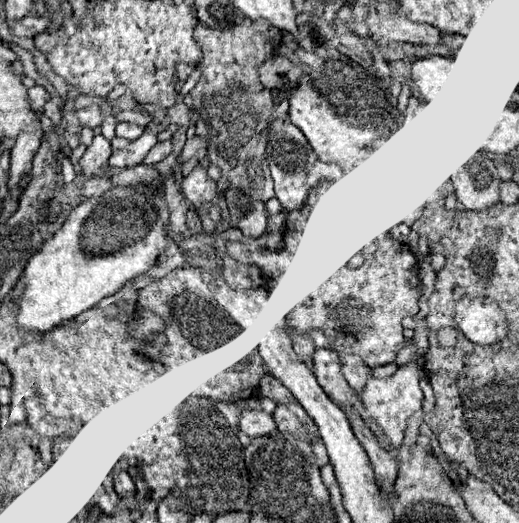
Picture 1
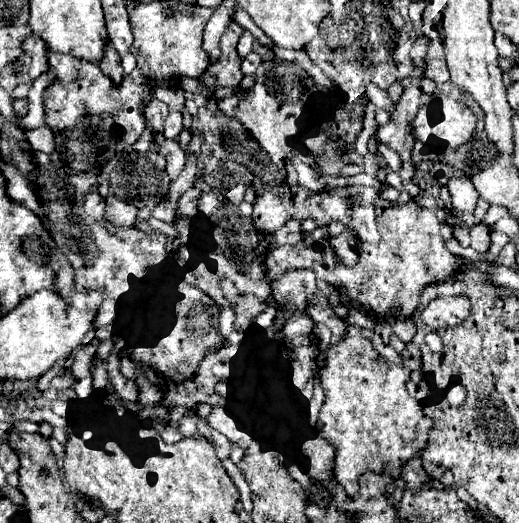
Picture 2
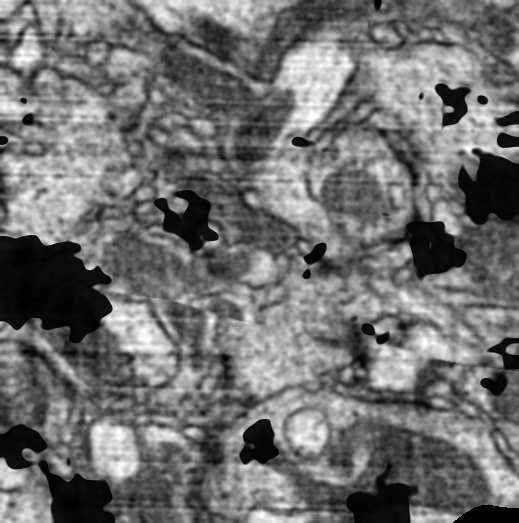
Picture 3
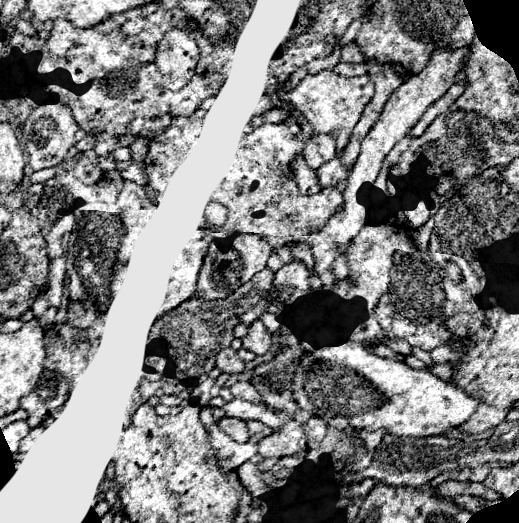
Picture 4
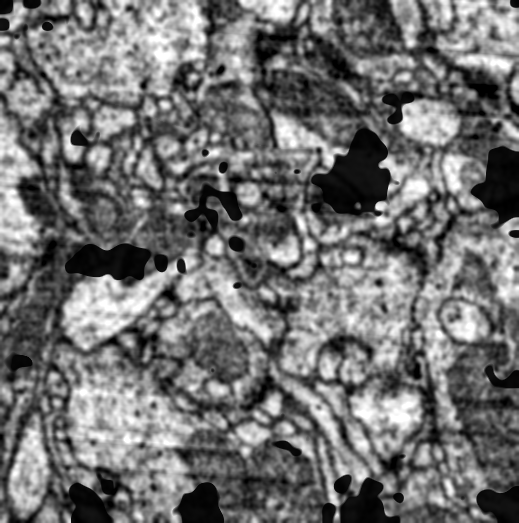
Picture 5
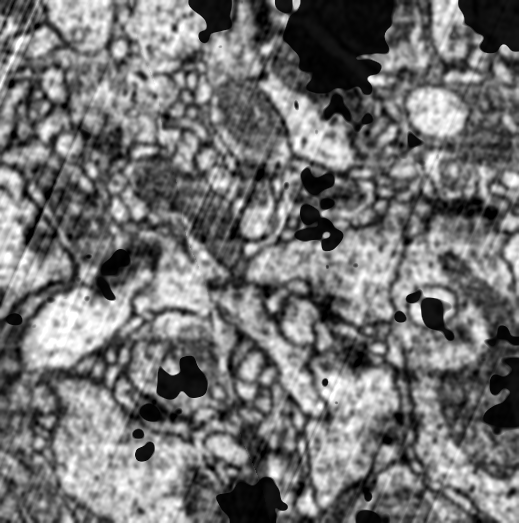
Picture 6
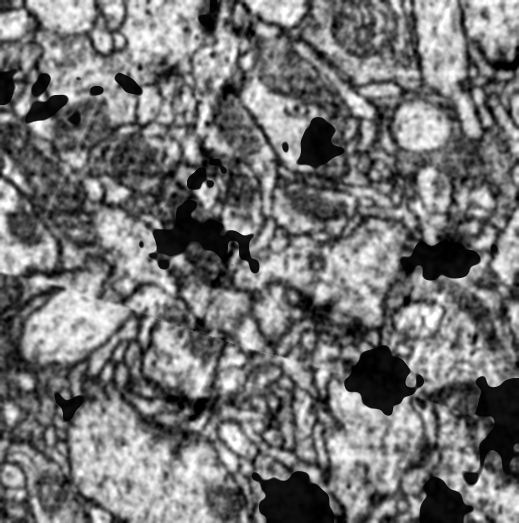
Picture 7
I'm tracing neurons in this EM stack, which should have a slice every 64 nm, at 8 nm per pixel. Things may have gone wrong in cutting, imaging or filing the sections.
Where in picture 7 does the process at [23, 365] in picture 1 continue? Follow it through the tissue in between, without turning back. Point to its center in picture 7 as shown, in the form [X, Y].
[173, 494]

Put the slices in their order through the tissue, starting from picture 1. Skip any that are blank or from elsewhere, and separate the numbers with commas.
1, 4, 5, 3, 6, 7, 2

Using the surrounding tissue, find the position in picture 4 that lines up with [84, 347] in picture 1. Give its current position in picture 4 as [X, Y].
[503, 363]

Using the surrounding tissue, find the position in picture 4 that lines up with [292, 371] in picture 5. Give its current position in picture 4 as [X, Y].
[346, 208]

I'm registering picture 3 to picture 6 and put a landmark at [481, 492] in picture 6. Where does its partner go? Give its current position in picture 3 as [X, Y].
[498, 468]

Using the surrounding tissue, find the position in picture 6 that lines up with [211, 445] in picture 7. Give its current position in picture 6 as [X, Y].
[198, 456]

